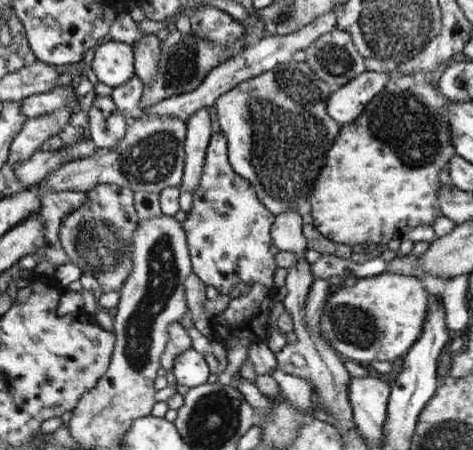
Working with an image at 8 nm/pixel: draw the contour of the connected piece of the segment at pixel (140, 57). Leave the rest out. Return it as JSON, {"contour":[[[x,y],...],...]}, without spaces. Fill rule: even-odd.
{"contour":[[[147,35],[133,46],[133,73],[143,85],[148,85],[157,72],[159,47],[157,35]]]}

